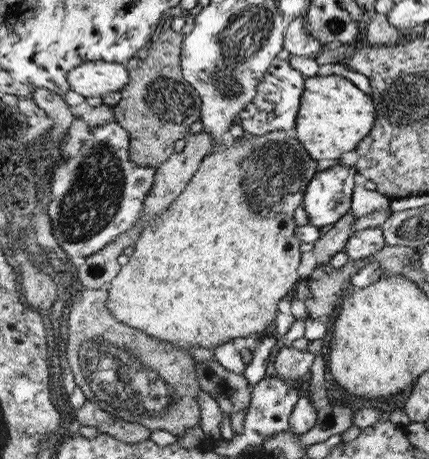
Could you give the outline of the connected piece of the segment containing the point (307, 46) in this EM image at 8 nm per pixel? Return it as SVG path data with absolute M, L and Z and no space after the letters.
M300 16L288 24L285 33L285 48L290 57L314 58L320 53L323 44L318 39L313 39L307 31L307 17Z

